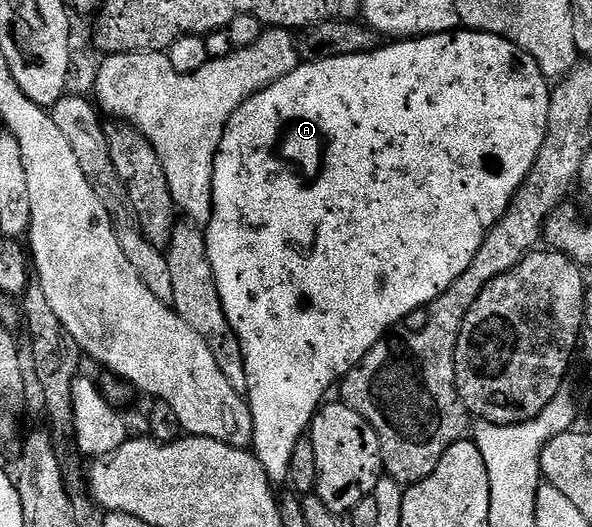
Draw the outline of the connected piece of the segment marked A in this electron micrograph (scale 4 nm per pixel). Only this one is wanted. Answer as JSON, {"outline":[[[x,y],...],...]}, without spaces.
{"outline":[[[460,27],[450,33],[435,33],[429,37],[396,39],[391,43],[381,44],[370,53],[303,62],[297,65],[294,71],[290,71],[290,75],[286,75],[282,79],[278,79],[278,83],[258,91],[253,97],[246,99],[242,103],[242,107],[238,107],[238,111],[234,111],[234,115],[224,126],[222,143],[216,152],[214,187],[212,188],[212,217],[206,226],[206,240],[208,242],[210,267],[214,271],[214,279],[218,287],[218,295],[222,299],[224,314],[230,323],[230,327],[236,332],[236,337],[242,347],[244,362],[246,363],[246,379],[248,380],[246,400],[252,412],[252,422],[254,423],[250,449],[251,452],[255,453],[258,463],[262,463],[269,481],[273,483],[287,482],[288,472],[290,471],[290,455],[294,455],[294,446],[298,444],[298,439],[302,439],[309,432],[312,416],[317,413],[322,402],[327,398],[324,396],[331,389],[333,392],[334,386],[344,380],[344,376],[365,357],[370,351],[370,347],[374,347],[374,343],[381,341],[389,331],[395,330],[392,328],[395,325],[399,326],[404,317],[410,314],[410,311],[414,311],[415,308],[429,306],[433,301],[438,300],[464,274],[466,267],[470,267],[470,263],[474,263],[474,255],[478,255],[486,235],[500,222],[501,217],[508,212],[508,206],[516,198],[517,191],[524,186],[526,175],[530,175],[530,167],[534,167],[536,156],[542,147],[542,139],[546,139],[551,98],[549,78],[544,76],[543,71],[538,67],[538,63],[530,54],[522,51],[513,41],[507,41],[504,37],[499,37],[493,33],[477,33],[475,29]]]}

